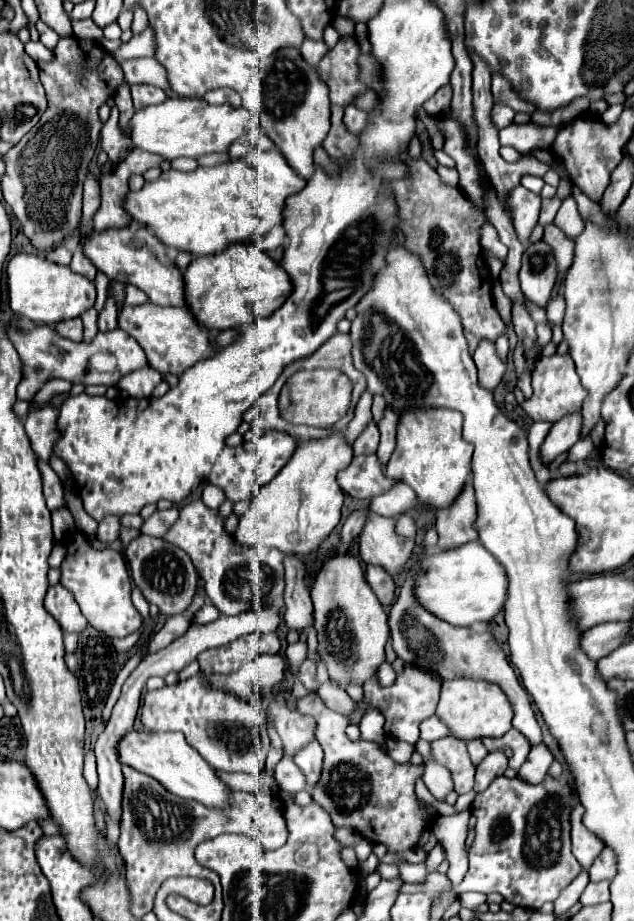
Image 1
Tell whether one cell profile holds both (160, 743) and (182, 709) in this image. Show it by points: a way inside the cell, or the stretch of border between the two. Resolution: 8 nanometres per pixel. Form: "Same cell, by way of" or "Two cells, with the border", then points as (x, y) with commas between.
Two cells, with the border (144, 730), (157, 733), (178, 731), (184, 734), (190, 746), (193, 746), (211, 766)

